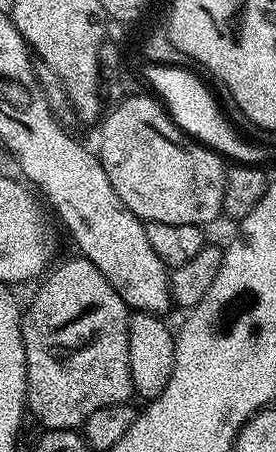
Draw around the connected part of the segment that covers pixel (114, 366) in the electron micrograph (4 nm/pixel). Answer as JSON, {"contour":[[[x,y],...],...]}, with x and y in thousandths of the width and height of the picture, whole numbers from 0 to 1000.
{"contour":[[[268,564],[228,586],[199,584],[149,615],[138,642],[80,695],[80,748],[94,788],[94,892],[101,914],[152,938],[156,951],[283,949],[333,909],[395,896],[453,896],[486,858],[464,812],[464,723],[475,686],[435,653],[362,608],[315,569]]]}

